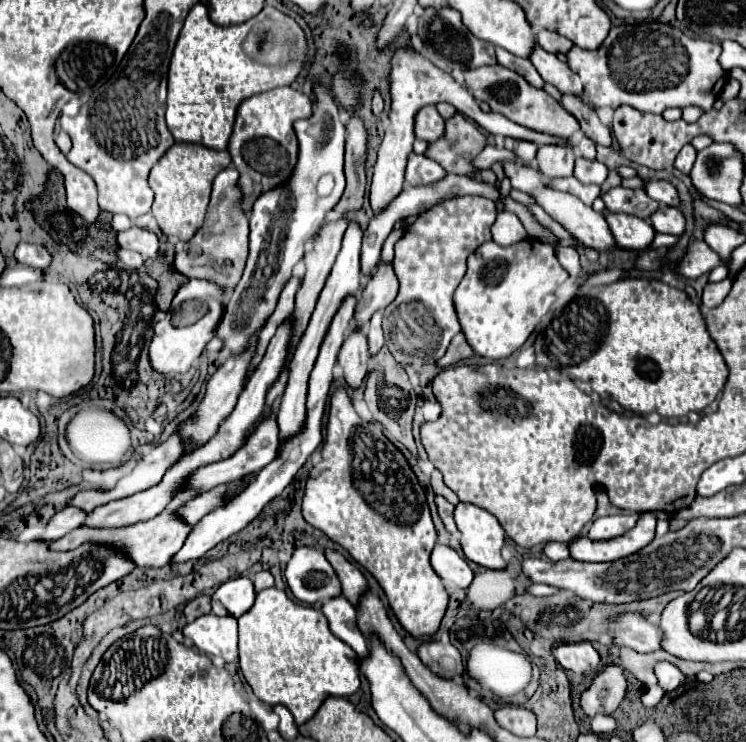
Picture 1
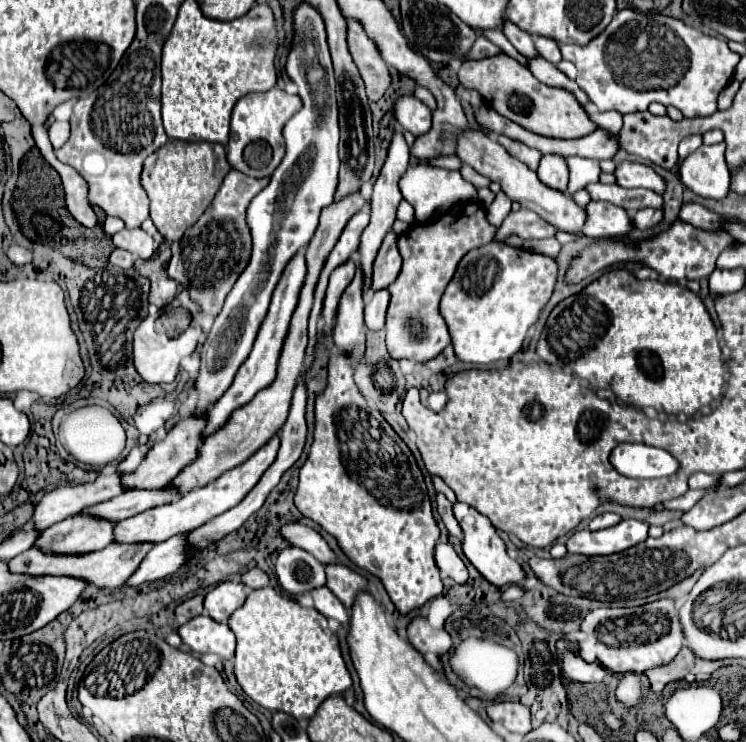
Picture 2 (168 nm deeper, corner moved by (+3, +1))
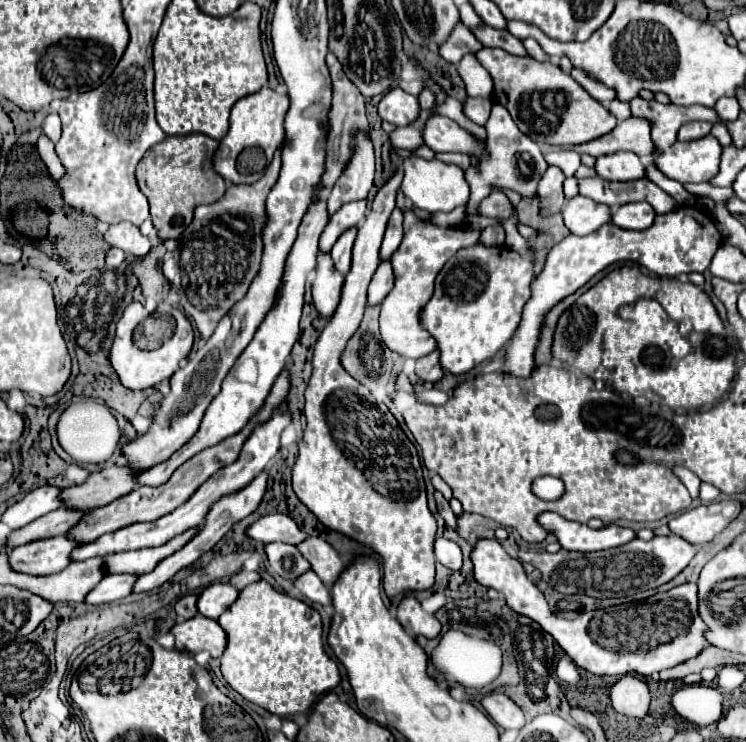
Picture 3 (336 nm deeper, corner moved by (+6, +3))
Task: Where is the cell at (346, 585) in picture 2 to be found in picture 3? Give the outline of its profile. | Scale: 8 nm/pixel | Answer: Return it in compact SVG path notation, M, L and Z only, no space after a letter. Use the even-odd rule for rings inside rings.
M309 536L305 542L297 544L297 548L303 554L303 558L309 560L311 570L317 572L325 584L333 584L345 568L345 564L339 560L337 552L321 538Z

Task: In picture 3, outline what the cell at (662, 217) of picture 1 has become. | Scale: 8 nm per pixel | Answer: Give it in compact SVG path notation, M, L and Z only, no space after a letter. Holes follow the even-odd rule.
M633 202L619 206L611 214L611 222L623 230L645 230L653 224L655 210L647 202Z

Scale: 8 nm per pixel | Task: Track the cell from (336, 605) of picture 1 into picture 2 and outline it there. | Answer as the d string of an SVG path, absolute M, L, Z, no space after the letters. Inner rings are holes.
M316 588L312 590L312 598L314 598L314 608L318 612L322 612L326 618L330 620L338 620L342 626L348 626L348 612L344 608L344 604L328 590L328 588Z

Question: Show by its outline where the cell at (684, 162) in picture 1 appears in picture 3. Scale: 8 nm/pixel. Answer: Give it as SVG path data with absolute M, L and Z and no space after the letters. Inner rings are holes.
M685 122L685 126L681 126L677 140L697 140L703 138L711 132L713 124L711 122Z

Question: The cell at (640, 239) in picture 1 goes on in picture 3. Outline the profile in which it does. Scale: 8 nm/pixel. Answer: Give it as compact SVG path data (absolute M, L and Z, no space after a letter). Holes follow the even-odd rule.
M585 196L569 198L567 204L563 206L561 214L563 214L565 226L571 230L571 234L577 234L577 236L585 236L589 232L595 232L611 220L609 206L597 204Z

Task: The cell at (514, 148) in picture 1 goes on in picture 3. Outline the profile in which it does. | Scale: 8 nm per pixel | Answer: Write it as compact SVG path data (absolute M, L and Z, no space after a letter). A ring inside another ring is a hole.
M501 104L493 106L491 118L485 130L487 130L487 148L485 148L487 154L479 158L477 166L471 166L469 170L465 170L465 178L471 186L471 198L467 204L469 216L477 214L479 202L491 194L491 188L507 188L507 190L517 192L521 198L535 198L537 184L547 170L547 162L539 146L533 140L529 140L525 134L521 134L521 130L515 126L505 106Z

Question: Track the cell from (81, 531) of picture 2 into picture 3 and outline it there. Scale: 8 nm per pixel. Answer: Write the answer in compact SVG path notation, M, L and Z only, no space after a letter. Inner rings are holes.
M65 536L35 540L15 548L9 554L9 566L13 566L13 570L17 572L33 576L55 574L69 566L69 554L77 546L77 542L69 542Z

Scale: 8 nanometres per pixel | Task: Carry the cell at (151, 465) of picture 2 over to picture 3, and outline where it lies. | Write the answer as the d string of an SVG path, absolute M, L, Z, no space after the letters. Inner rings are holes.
M111 464L101 472L89 474L89 478L81 486L71 486L61 492L61 502L69 510L93 510L97 506L105 506L115 498L133 490L135 474L125 466Z

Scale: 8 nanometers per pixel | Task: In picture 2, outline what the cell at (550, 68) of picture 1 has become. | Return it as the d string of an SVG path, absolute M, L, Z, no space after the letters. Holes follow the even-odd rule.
M510 20L504 22L504 28L502 28L504 36L512 42L512 46L522 54L522 56L538 56L540 52L536 52L536 46L534 46L534 40L532 40L532 34L516 28Z

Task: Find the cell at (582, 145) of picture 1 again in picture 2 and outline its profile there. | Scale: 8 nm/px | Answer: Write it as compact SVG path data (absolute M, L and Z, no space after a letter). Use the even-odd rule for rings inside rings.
M590 106L590 120L600 128L600 130L606 130L606 132L612 132L612 136L616 136L622 128L622 114L614 112L614 110L608 110L608 112L600 112L596 110L594 106Z

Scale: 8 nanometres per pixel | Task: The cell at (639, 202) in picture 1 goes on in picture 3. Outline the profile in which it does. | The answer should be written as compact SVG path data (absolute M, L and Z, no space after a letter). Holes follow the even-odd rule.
M599 176L583 178L579 180L579 194L607 204L611 210L629 202L649 202L657 214L677 208L677 202L649 178L639 178L633 182L611 182Z

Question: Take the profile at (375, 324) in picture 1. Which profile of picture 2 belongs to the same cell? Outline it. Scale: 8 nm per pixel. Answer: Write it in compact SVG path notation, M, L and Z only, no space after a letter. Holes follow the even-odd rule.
M378 290L378 292L374 292L372 298L368 300L366 310L364 310L364 318L366 318L368 330L376 332L376 330L382 330L382 328L384 328L384 316L386 316L388 300L390 300L388 290Z

